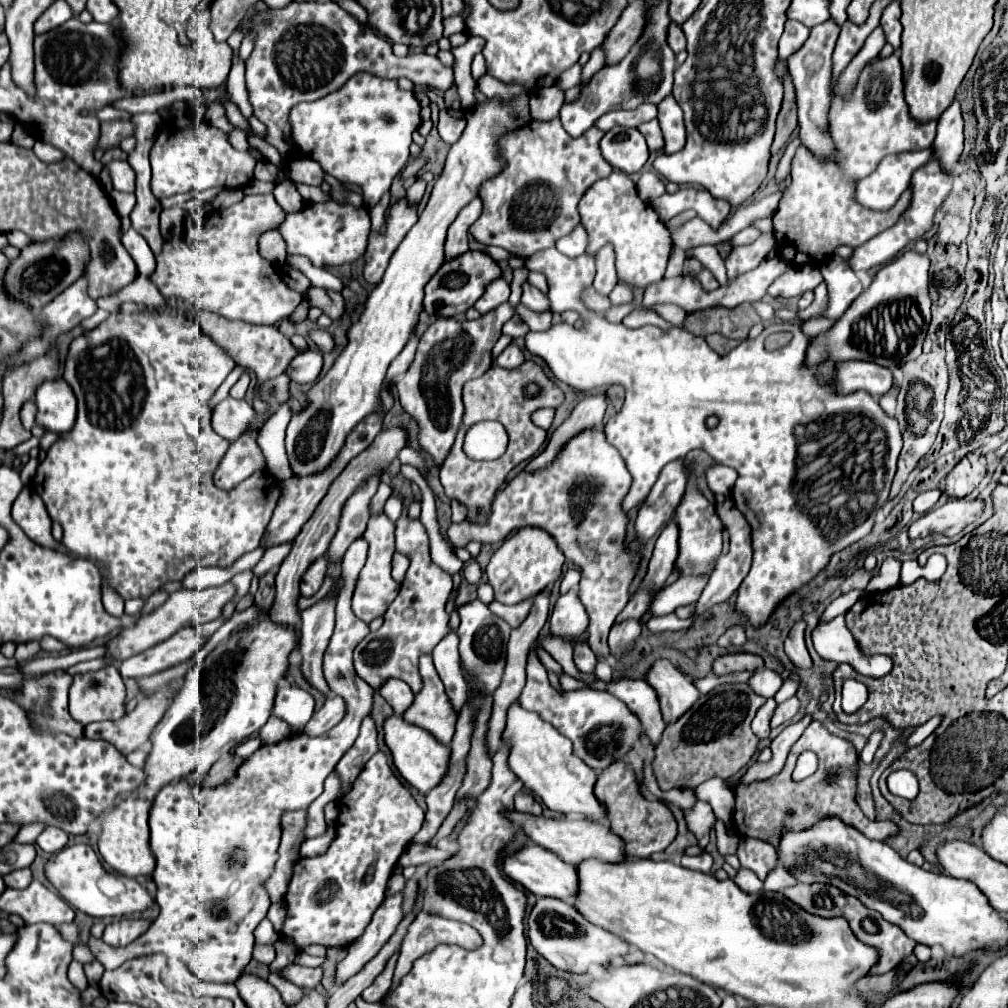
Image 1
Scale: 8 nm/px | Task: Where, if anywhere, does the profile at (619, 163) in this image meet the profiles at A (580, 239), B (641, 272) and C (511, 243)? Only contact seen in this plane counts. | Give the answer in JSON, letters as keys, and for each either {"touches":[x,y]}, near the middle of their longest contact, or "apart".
{"A":"apart","B":{"touches":[624,172]},"C":{"touches":[602,155]}}

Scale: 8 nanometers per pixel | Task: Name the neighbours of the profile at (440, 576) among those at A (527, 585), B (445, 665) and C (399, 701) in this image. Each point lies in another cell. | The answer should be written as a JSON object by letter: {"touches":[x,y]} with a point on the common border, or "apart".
{"A":"apart","B":{"touches":[439,642]},"C":{"touches":[399,679]}}

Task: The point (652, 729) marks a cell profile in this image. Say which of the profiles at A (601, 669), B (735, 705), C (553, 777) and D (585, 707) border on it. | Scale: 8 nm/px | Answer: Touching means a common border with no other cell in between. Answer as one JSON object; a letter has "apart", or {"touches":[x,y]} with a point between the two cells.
{"A":{"touches":[604,681]},"B":{"touches":[661,734]},"C":"apart","D":{"touches":[622,702]}}

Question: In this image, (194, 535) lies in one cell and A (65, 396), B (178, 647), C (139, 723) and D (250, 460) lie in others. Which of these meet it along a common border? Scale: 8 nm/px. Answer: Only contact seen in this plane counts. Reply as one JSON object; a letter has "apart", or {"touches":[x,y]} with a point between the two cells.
{"A":{"touches":[76,404]},"B":"apart","C":"apart","D":{"touches":[238,483]}}

